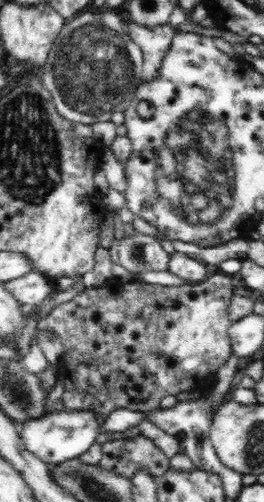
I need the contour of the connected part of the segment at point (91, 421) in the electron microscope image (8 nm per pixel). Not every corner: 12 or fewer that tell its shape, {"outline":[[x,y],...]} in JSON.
{"outline":[[93,410],[55,411],[17,426],[48,465],[85,453],[103,426]]}

